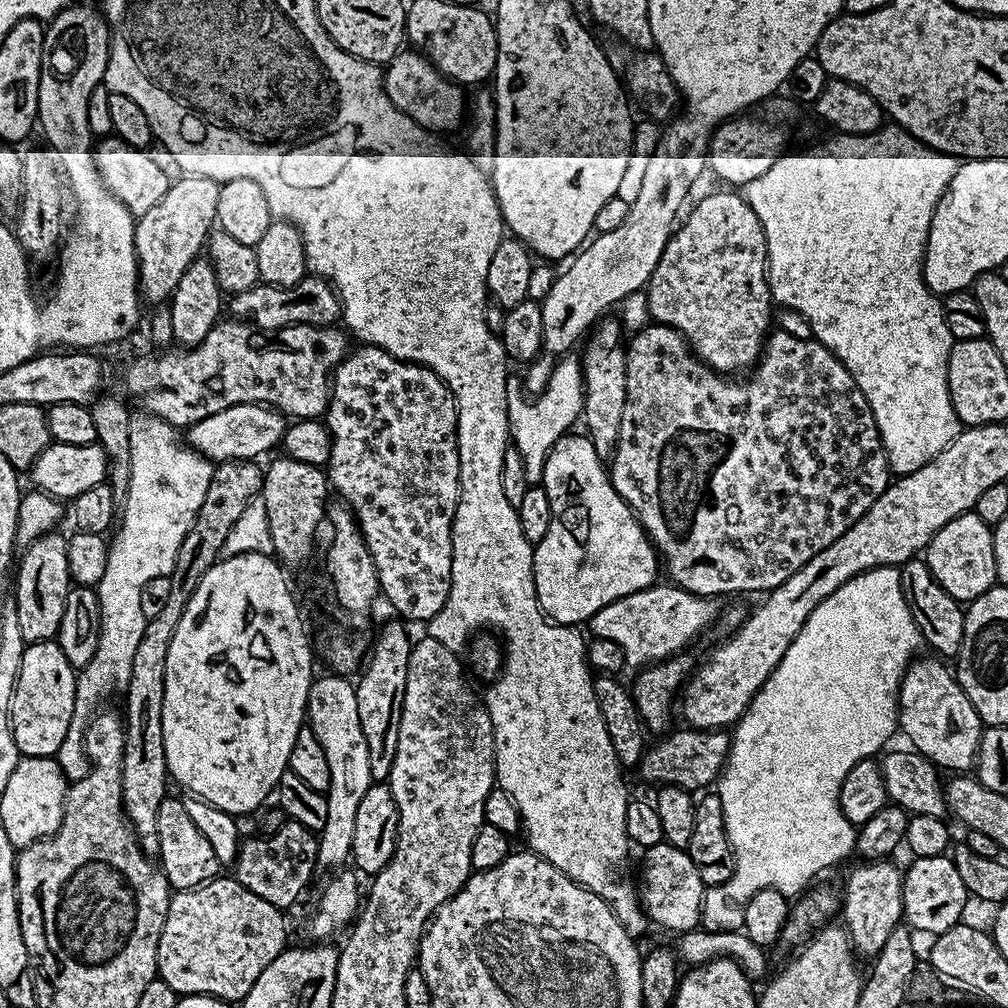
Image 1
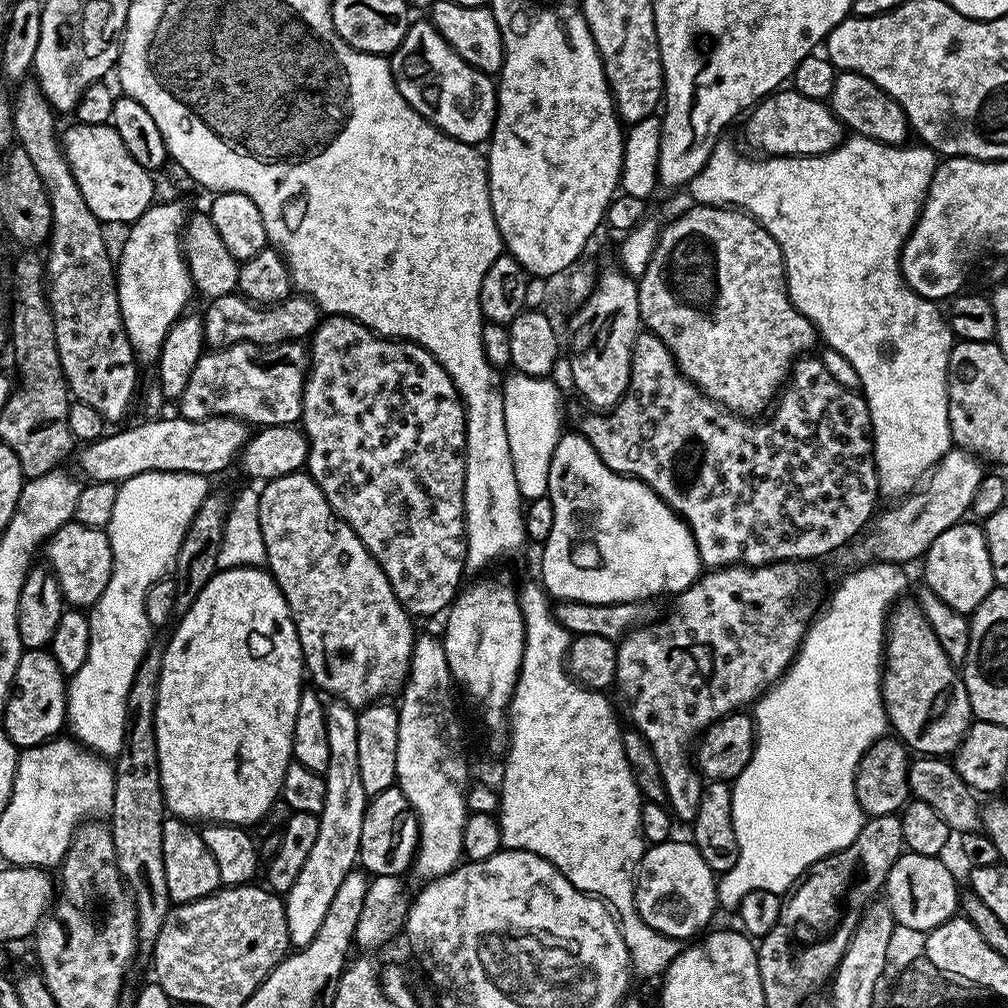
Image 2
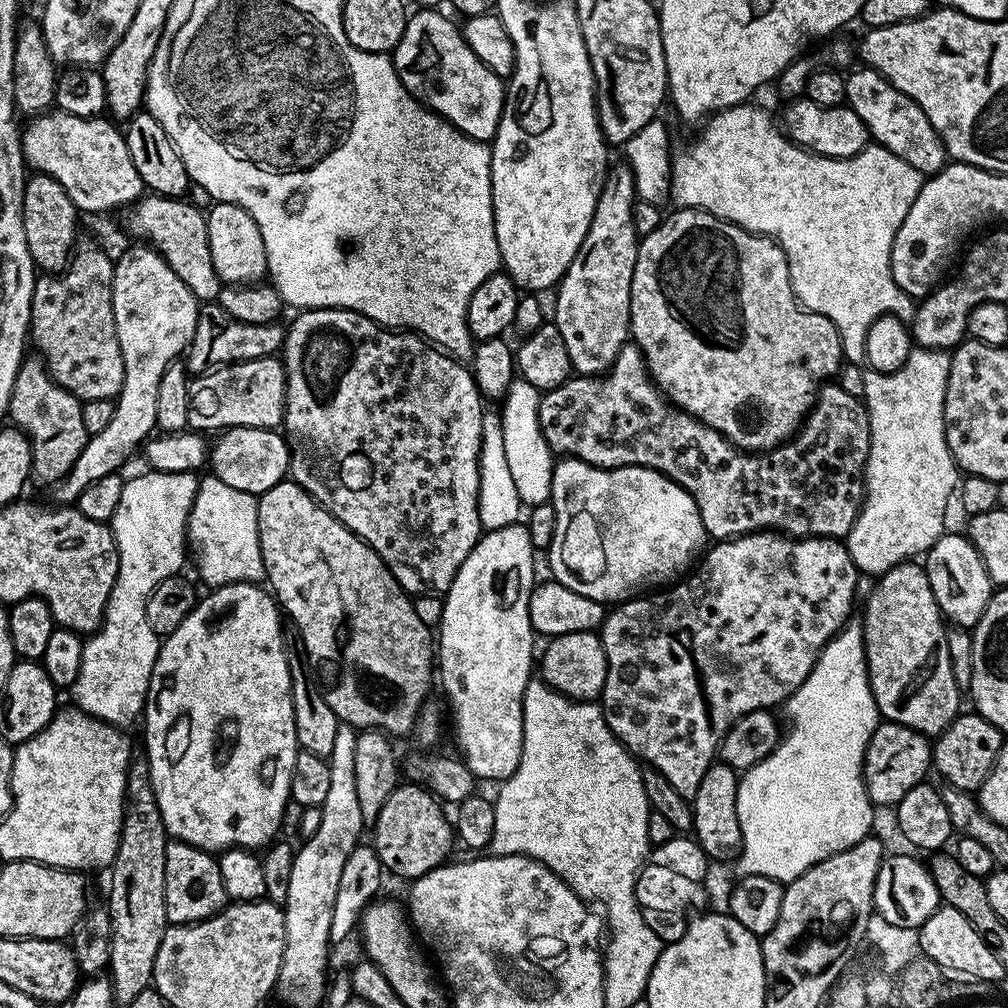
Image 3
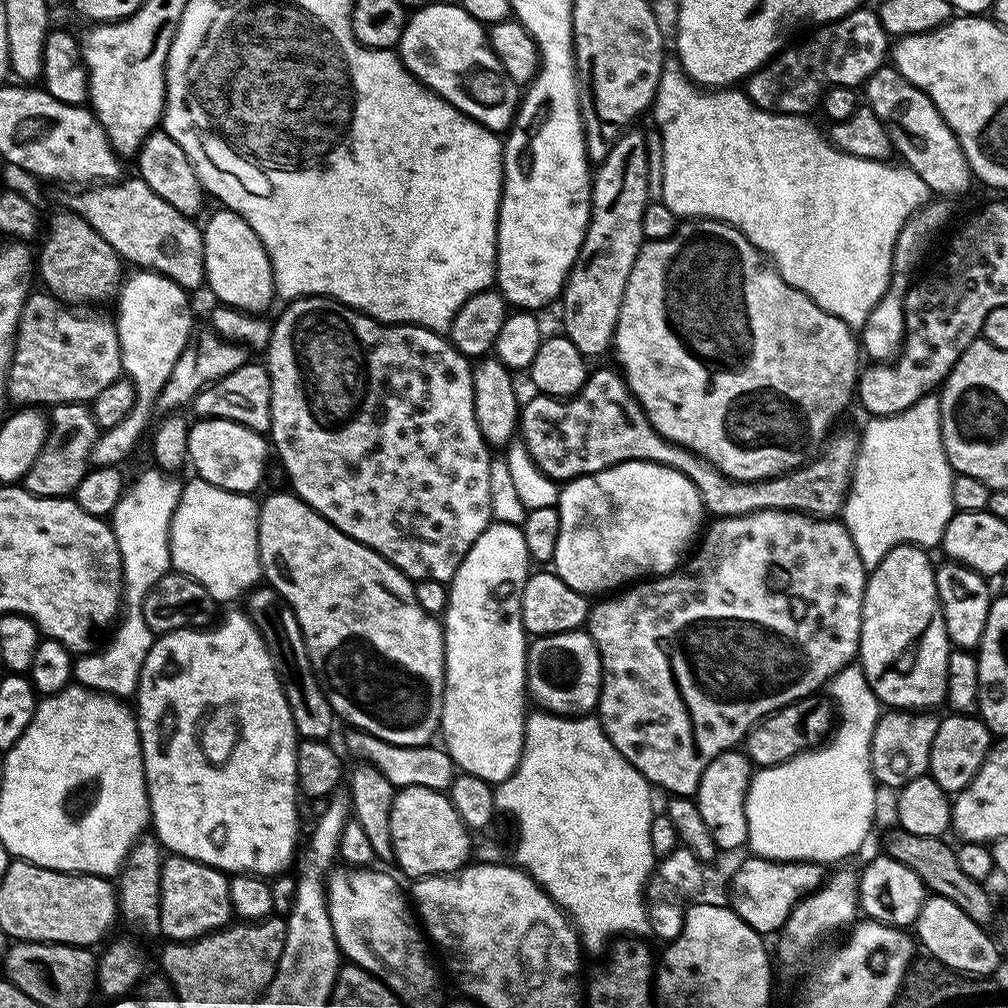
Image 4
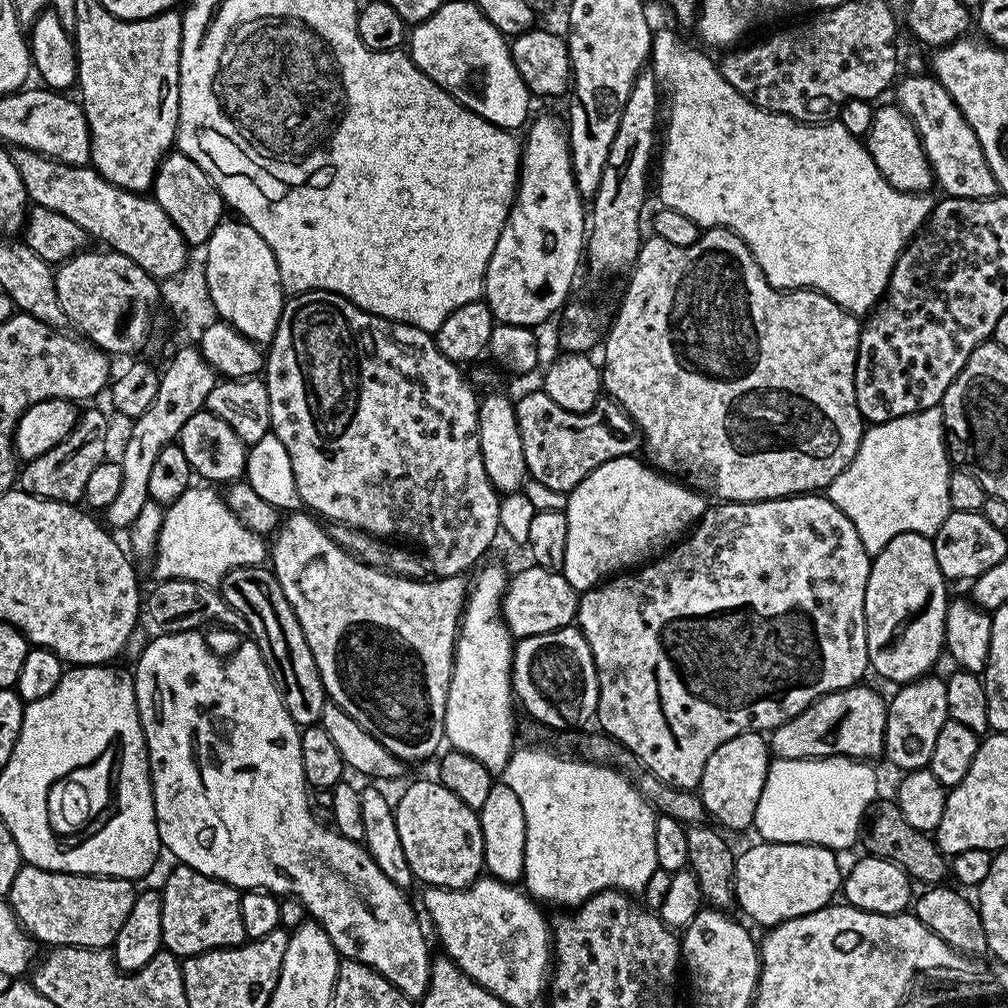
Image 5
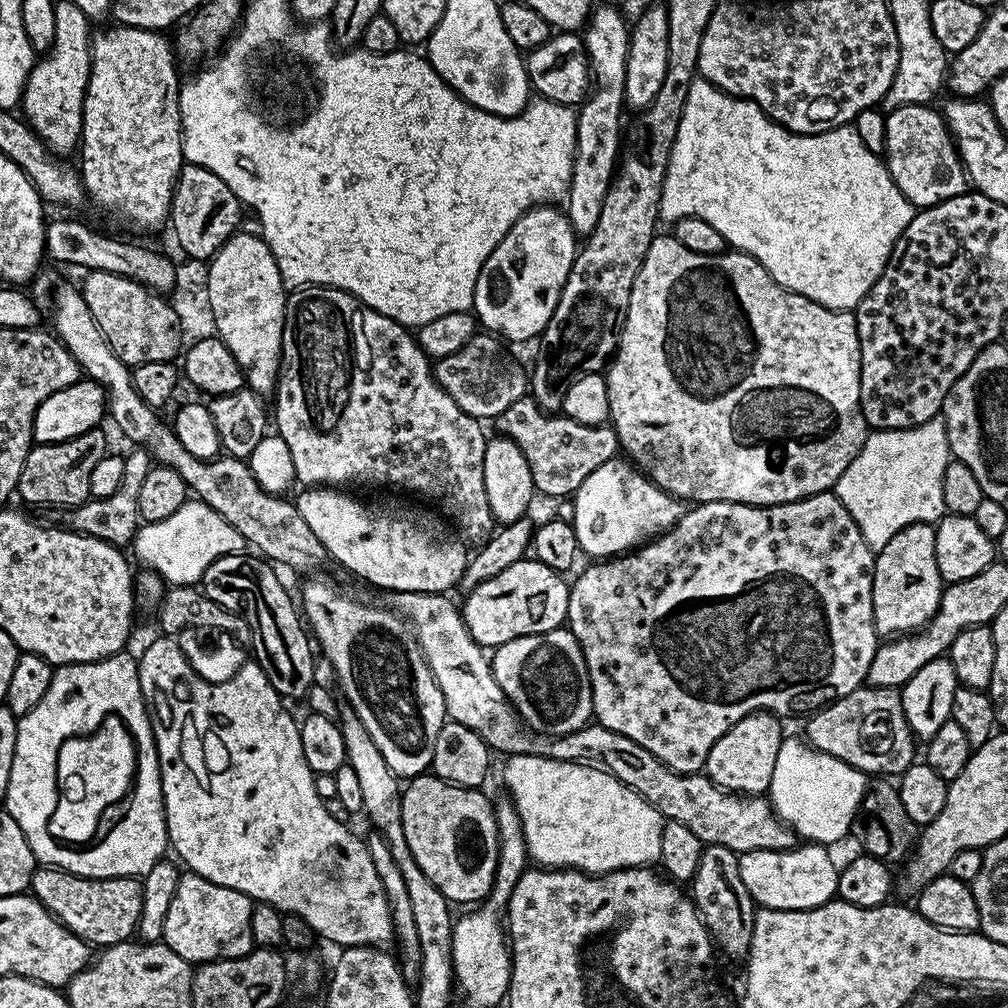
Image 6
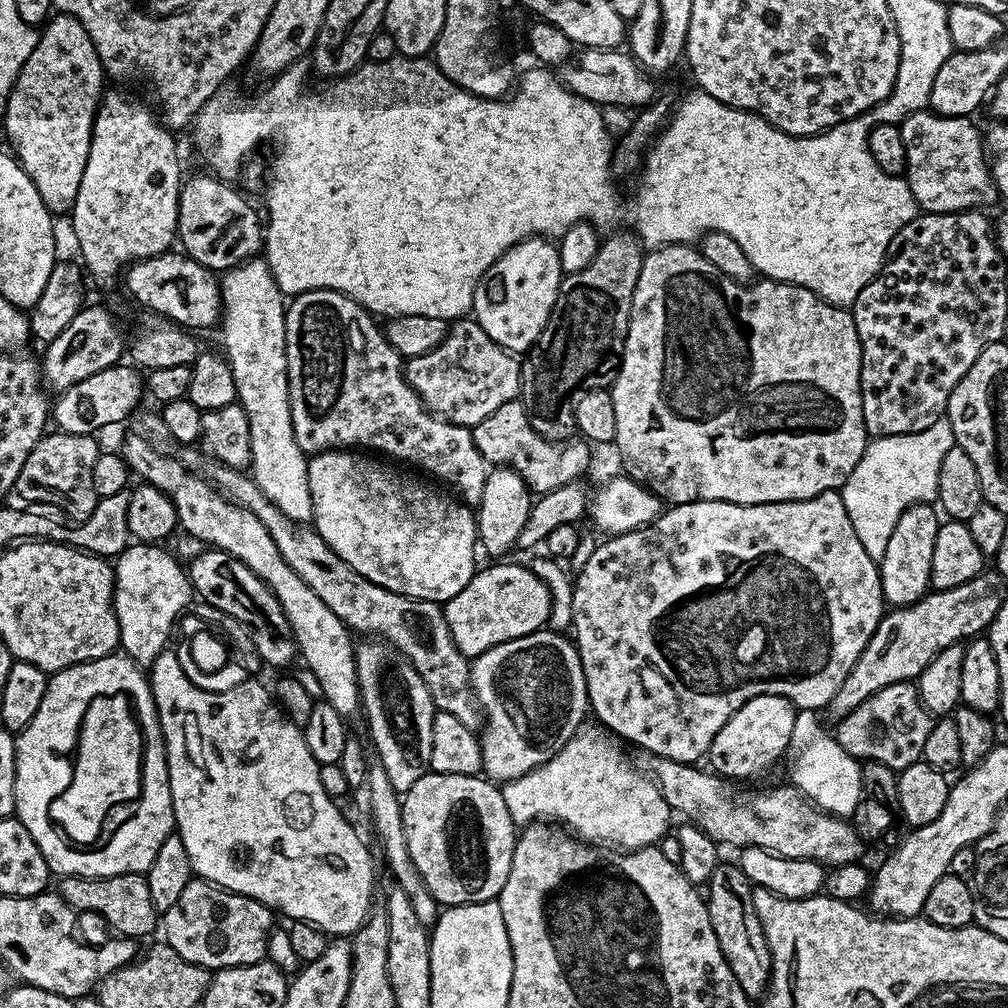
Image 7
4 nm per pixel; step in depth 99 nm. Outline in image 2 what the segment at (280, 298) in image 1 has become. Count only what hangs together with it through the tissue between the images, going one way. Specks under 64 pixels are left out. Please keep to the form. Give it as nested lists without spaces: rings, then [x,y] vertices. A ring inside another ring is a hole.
[[[239,294],[207,301],[208,309],[203,309],[202,312],[205,345],[212,350],[242,343],[271,346],[285,342],[300,342],[311,337],[322,319],[322,313],[312,301],[312,297],[307,294],[292,294],[285,304],[280,303],[257,306]]]

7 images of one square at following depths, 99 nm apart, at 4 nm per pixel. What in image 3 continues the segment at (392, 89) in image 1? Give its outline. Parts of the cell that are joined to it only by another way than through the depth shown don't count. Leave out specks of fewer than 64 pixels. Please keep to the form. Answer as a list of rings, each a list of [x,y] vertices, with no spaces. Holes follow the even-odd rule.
[[[416,10],[409,15],[404,33],[391,53],[392,65],[396,67],[402,86],[425,108],[449,120],[462,134],[471,140],[491,141],[498,130],[500,115],[504,113],[506,99],[505,81],[464,40],[464,33],[452,20],[447,20],[440,10]]]

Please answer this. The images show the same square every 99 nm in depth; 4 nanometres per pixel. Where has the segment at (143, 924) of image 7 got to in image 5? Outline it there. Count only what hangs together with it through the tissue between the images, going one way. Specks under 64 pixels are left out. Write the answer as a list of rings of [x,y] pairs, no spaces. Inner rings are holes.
[[[33,864],[21,865],[18,874],[15,875],[14,882],[11,883],[11,889],[6,897],[11,908],[15,912],[15,916],[19,918],[19,922],[23,925],[25,932],[32,936],[39,943],[46,943],[47,946],[55,947],[76,947],[76,948],[99,948],[101,950],[111,947],[113,941],[118,936],[118,931],[124,928],[126,917],[130,914],[131,907],[136,901],[137,887],[133,881],[128,879],[118,879],[111,876],[90,876],[90,875],[74,875],[72,872],[46,871],[44,868],[34,867]]]

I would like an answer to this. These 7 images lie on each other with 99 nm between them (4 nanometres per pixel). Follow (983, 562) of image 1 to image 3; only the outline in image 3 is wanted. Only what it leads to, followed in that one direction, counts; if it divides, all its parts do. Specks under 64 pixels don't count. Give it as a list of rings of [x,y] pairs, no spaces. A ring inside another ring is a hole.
[[[951,532],[936,539],[934,546],[923,557],[922,567],[928,575],[930,590],[934,590],[941,616],[953,625],[971,630],[982,618],[992,597],[994,585],[972,541],[967,535],[960,533],[959,536],[958,533]]]

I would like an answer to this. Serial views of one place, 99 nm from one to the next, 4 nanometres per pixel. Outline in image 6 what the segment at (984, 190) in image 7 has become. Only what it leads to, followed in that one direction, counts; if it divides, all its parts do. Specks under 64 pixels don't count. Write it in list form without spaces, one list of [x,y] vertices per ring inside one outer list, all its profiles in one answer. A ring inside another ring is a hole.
[[[907,104],[891,109],[884,118],[886,142],[883,155],[888,173],[898,190],[902,190],[902,194],[917,209],[941,204],[943,200],[960,196],[966,191],[964,161],[960,159],[949,125],[934,109],[927,104]]]

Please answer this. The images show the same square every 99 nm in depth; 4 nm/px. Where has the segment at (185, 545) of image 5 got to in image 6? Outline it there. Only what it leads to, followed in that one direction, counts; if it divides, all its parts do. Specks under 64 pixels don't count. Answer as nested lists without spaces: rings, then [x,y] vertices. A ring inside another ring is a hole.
[[[190,498],[160,522],[143,523],[132,543],[137,558],[147,569],[159,573],[172,586],[197,585],[204,577],[206,567],[218,558],[241,553],[244,539],[218,513],[200,500]]]

